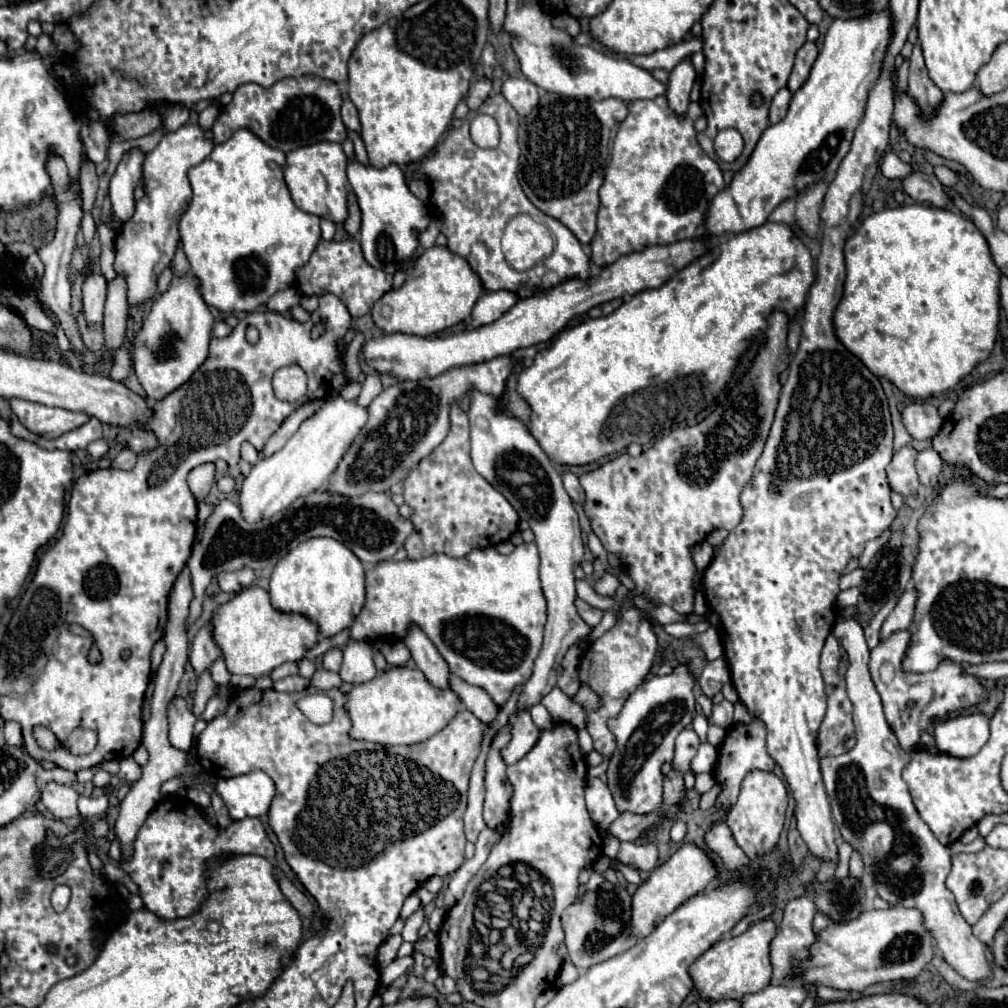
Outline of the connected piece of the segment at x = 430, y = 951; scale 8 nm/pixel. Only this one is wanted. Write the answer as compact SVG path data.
M417 941L416 943L414 943L414 947L415 949L413 955L416 952L420 952L424 954L424 956L431 957L434 960L436 960L439 957L438 943L434 941Z

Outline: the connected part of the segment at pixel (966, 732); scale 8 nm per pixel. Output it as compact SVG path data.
M983 714L949 718L935 724L937 748L943 754L969 758L975 756L989 740L989 718Z

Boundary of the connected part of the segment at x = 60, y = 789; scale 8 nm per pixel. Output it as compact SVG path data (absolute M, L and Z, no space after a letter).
M49 782L41 792L41 802L59 820L67 820L67 818L79 814L77 798L79 798L79 794L71 786L61 786L55 782Z

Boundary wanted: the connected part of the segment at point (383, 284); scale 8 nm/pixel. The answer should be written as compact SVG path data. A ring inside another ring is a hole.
M349 238L343 242L321 240L321 244L313 252L311 260L297 272L295 288L303 296L311 296L311 294L321 296L321 294L333 292L349 308L351 316L357 318L357 316L365 316L373 308L373 304L385 292L389 292L393 288L393 276L389 276L387 272L381 272L379 268L373 268L371 264L365 264L359 240L355 240L355 238Z

